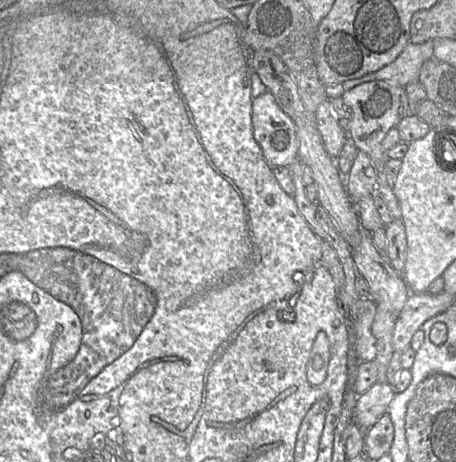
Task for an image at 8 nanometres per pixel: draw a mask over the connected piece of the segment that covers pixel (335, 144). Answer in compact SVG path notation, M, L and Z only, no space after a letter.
M329 98L318 106L316 110L316 120L326 151L332 158L337 159L348 134L339 125L332 111Z

